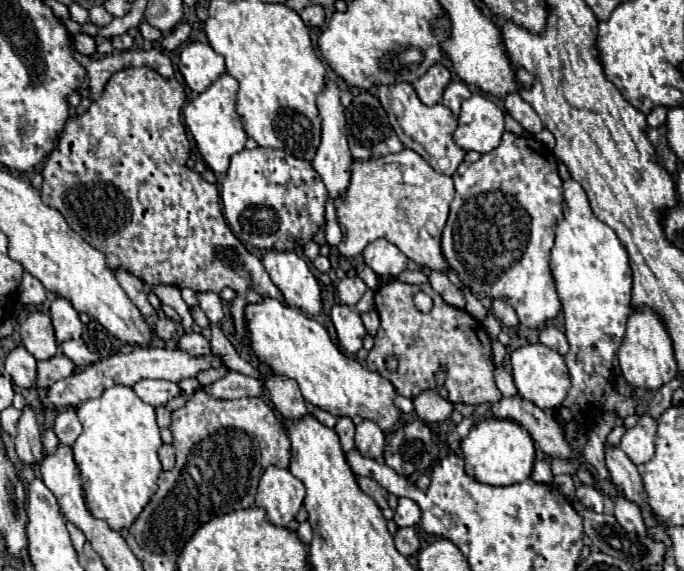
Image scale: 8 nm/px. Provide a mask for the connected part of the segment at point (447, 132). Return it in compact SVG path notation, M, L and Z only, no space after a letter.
M411 83L379 85L377 97L381 99L381 103L389 115L389 123L393 125L397 137L401 139L401 143L405 147L415 149L419 155L423 155L438 173L453 175L457 171L459 163L465 157L465 151L453 143L451 133L457 127L457 119L445 105L431 105L431 107L423 105Z

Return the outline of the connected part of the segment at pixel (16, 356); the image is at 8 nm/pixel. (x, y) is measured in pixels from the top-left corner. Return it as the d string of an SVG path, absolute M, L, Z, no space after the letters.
M15 347L7 361L5 361L5 369L7 373L11 375L13 383L17 387L25 387L25 389L31 389L35 385L35 379L37 379L37 361L35 357L23 347Z

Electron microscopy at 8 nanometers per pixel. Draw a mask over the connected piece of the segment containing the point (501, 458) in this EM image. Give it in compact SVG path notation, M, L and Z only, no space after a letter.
M483 419L473 425L471 433L461 441L465 471L487 485L513 485L529 479L535 461L535 445L531 435L507 419Z

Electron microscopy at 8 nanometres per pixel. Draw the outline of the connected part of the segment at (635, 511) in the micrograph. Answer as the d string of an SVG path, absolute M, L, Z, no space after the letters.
M623 497L615 499L615 515L627 533L637 533L641 537L647 535L647 527L643 523L641 511L633 501L627 501Z

